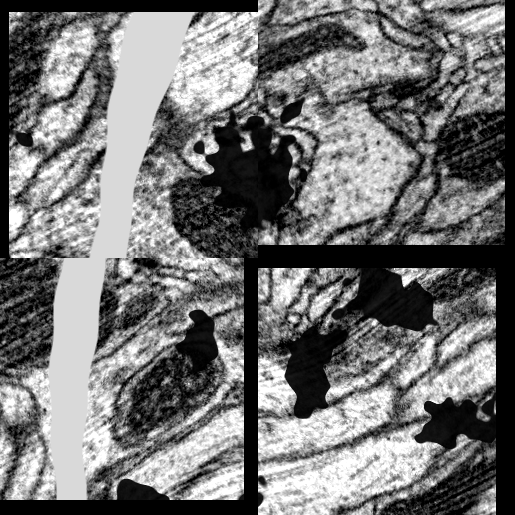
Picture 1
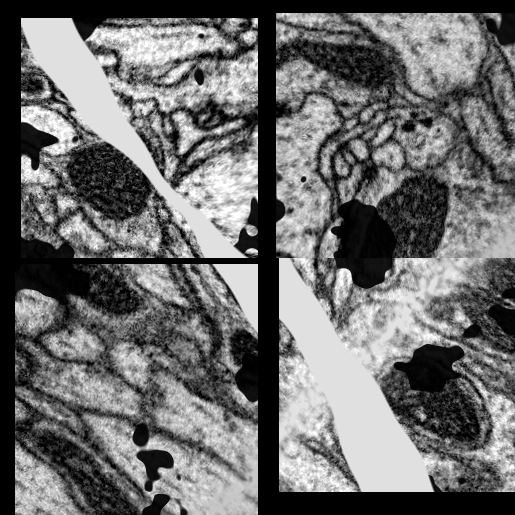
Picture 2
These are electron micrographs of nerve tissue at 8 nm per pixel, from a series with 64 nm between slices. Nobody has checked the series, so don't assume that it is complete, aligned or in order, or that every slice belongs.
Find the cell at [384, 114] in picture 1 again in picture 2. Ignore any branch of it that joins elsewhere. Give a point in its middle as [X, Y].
[205, 149]

